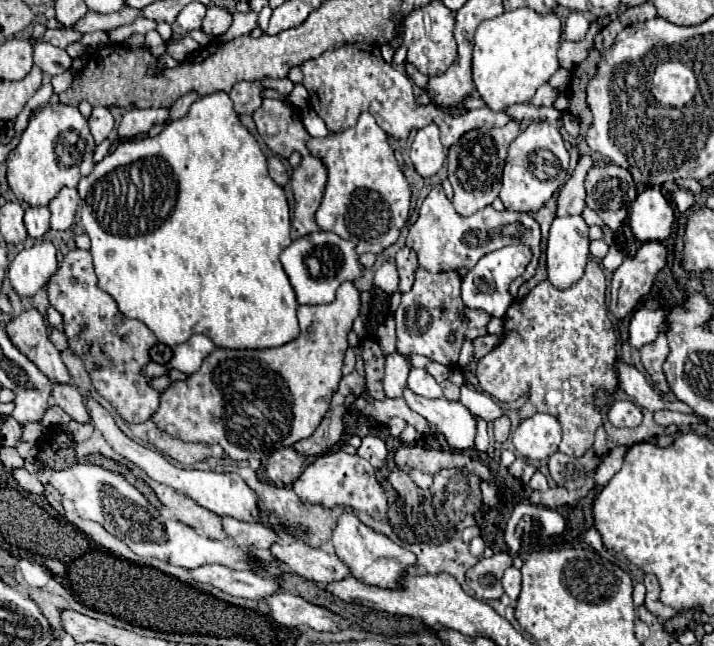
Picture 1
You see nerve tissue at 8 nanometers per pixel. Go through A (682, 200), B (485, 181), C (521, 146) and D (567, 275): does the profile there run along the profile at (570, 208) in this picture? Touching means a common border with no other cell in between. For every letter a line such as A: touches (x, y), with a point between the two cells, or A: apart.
A: apart
B: apart
C: touches (561, 184)
D: touches (568, 215)

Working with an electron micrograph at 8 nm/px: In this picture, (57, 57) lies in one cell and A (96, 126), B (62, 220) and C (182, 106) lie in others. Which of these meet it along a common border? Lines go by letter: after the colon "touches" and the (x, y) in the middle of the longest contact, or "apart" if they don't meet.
A: apart
B: apart
C: apart

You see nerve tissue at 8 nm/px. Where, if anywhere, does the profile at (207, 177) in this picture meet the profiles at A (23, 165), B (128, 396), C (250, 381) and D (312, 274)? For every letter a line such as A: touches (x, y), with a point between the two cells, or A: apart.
A: touches (85, 175)
B: touches (117, 302)
C: touches (268, 347)
D: touches (286, 273)

